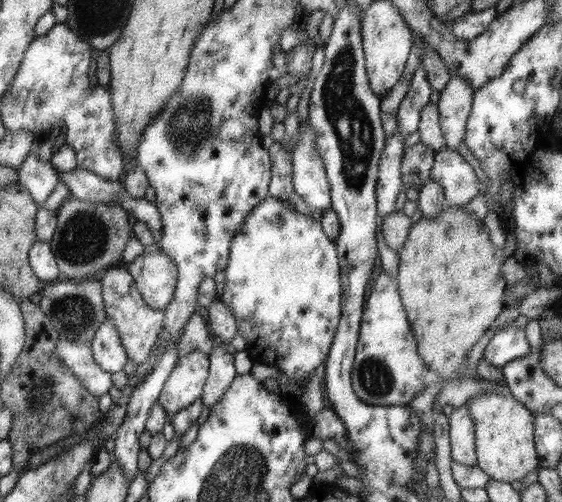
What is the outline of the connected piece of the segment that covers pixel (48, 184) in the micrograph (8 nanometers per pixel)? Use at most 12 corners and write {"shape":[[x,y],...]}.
{"shape":[[37,139],[17,173],[43,206],[60,179],[51,162],[36,156]]}

